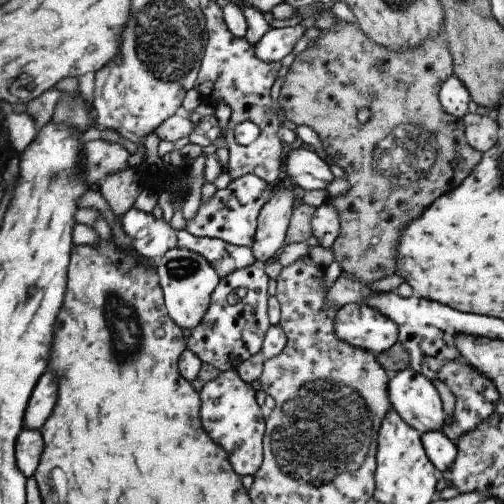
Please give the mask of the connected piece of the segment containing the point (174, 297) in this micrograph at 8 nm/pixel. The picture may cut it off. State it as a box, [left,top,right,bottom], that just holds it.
[157,247,218,330]

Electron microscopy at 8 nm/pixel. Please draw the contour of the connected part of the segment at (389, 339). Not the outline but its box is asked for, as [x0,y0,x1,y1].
[333,303,397,355]

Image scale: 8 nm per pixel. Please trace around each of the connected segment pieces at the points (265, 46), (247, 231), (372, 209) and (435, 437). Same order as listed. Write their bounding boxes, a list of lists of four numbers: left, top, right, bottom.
[[254,24,305,63],[185,173,276,247],[276,10,483,283],[421,431,457,472]]

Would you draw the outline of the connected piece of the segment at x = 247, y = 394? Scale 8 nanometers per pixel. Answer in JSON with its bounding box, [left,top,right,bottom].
[199,370,265,477]

